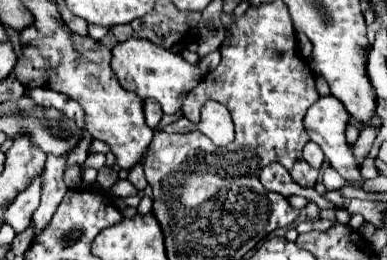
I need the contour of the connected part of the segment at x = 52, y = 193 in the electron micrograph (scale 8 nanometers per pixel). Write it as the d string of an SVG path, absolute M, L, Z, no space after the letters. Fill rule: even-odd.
M48 157L46 159L46 169L42 173L42 197L40 205L32 215L34 223L34 237L42 233L42 229L50 223L54 211L58 209L62 197L68 193L68 187L62 181L64 169L66 169L66 157Z

